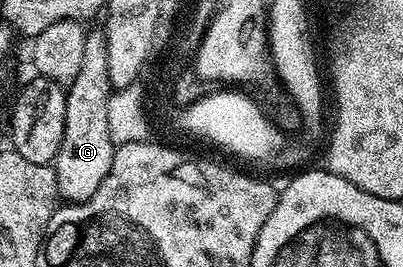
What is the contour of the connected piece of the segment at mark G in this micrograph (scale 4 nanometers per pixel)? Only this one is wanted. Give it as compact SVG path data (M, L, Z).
M103 30L88 31L86 49L82 49L82 65L78 69L78 77L66 87L66 129L62 133L62 145L56 154L54 170L56 172L56 190L61 200L69 203L79 203L82 199L89 199L102 185L102 181L110 173L114 142L110 133L111 116L111 81L108 73L110 65L106 65L106 37Z

